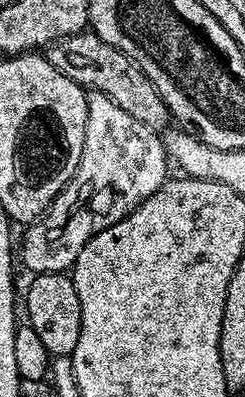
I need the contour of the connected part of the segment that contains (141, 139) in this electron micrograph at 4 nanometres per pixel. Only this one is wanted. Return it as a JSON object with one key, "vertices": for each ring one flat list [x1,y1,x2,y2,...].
{"vertices":[[90,91,87,95,87,126,79,166,65,189,51,202,49,209,24,229,25,241,19,244,20,263,21,260,25,263,29,274,69,272,79,258,79,250,87,246,89,239,122,220,128,212,133,212,151,194,155,194,155,190,159,190,170,175,169,168,171,164,165,155,165,141,154,129,131,118,127,110,119,110,119,106,115,106,107,94]]}

